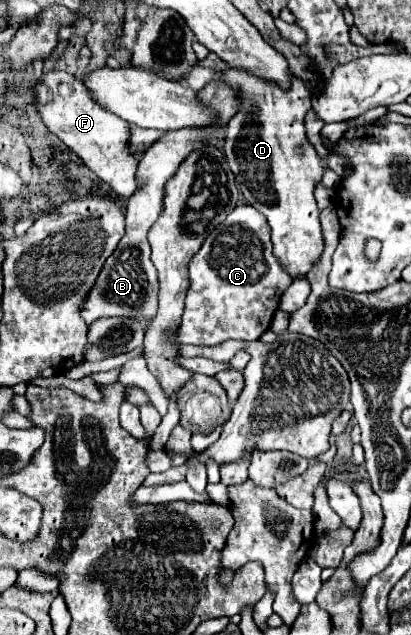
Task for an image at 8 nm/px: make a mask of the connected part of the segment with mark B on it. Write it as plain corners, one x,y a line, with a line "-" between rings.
215,125
215,129
207,129
207,133
199,133
193,129
183,129
179,133
167,133
161,141
157,141
139,161
139,171
137,177
141,181
141,189
135,191
135,195
131,199
127,199
127,215
125,215
125,235
119,241
115,253
105,261
103,271
99,273
89,297
87,297
87,305
83,307
83,317
87,319
87,323
91,325
91,321
99,319
99,317
147,317
151,319
155,315
155,305
157,305
157,273
155,267
151,263
151,247
147,245
147,233
151,229
151,225
157,221
159,211
161,211
161,201
163,201
163,185
167,183
167,177
171,177
171,173
175,173
175,169
181,165
183,157
187,157
187,153
191,153
191,149
195,149
197,143
201,143
207,135
211,135
213,131
217,131
219,125

